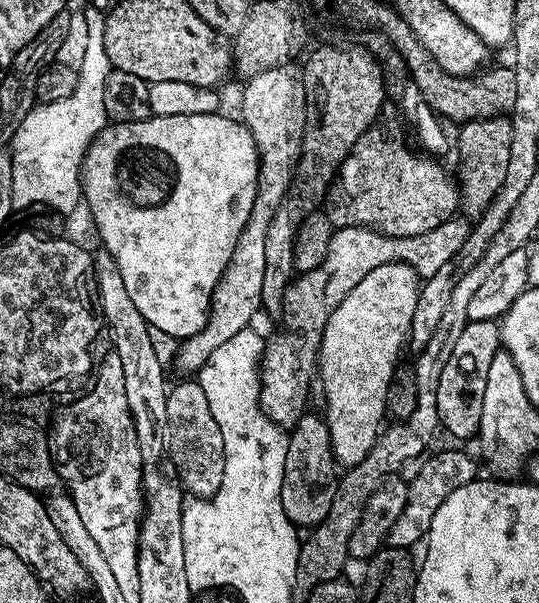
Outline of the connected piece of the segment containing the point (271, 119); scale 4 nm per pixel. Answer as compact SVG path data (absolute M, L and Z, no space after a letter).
M292 62L279 65L243 83L244 95L240 98L239 117L250 136L254 136L260 157L254 208L250 208L250 220L246 220L246 228L242 228L228 266L214 288L206 324L200 332L194 332L194 336L183 339L177 345L174 366L184 373L181 375L199 375L206 360L210 360L210 355L236 333L249 329L253 325L252 317L256 310L261 309L262 272L266 268L266 232L270 228L270 220L274 220L274 212L278 212L278 204L282 204L292 183L306 128L303 71L299 65L294 65Z

